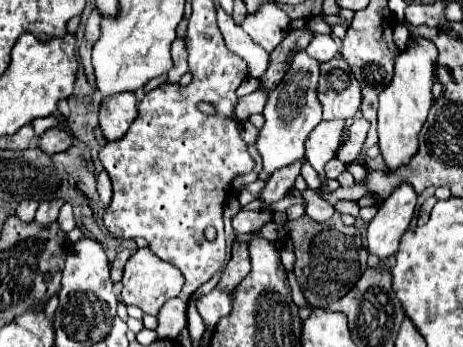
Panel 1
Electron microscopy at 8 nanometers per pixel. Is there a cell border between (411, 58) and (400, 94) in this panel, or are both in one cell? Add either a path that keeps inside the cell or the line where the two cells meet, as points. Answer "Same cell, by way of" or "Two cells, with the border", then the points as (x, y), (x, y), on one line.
Same cell, by way of (406, 76)

